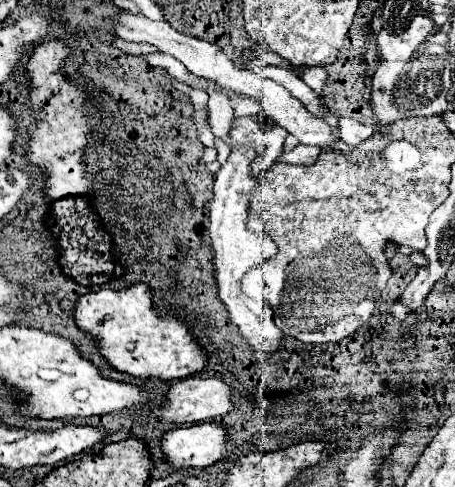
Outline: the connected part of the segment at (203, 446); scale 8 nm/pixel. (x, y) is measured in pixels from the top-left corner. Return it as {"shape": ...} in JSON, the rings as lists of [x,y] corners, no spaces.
{"shape":[[[219,423],[179,427],[161,435],[161,453],[175,469],[207,467],[227,455],[227,433]]]}

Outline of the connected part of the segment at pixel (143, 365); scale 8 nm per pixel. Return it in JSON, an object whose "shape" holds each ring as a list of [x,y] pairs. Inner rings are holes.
{"shape":[[[145,285],[123,291],[89,291],[77,299],[73,319],[83,333],[93,337],[95,347],[113,369],[135,379],[183,379],[201,371],[207,363],[205,351],[189,335],[185,321],[157,315]]]}

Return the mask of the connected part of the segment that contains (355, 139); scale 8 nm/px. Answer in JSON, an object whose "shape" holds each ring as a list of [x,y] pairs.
{"shape":[[[347,117],[339,119],[339,129],[341,129],[341,139],[349,145],[357,145],[359,141],[367,141],[373,135],[373,125],[371,123],[363,125],[363,123],[347,119]]]}

